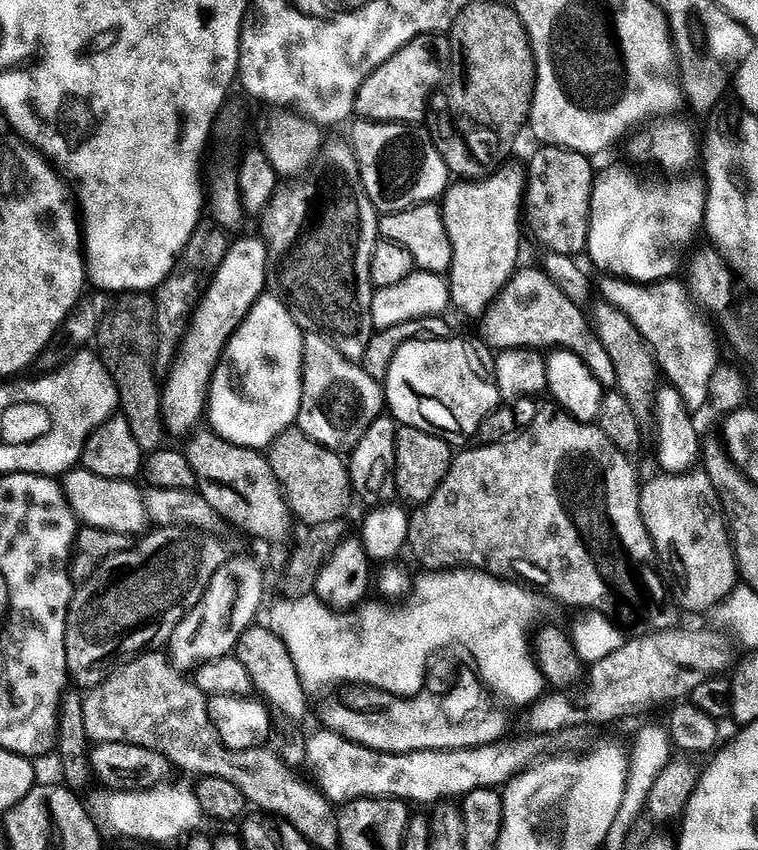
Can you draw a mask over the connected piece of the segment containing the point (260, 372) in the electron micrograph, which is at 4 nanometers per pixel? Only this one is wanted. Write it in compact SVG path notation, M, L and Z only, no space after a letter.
M265 294L252 307L242 326L224 347L223 355L215 366L207 390L206 420L211 431L224 440L243 448L267 450L286 429L293 427L300 418L302 386L304 385L305 329L297 324L288 305L276 294Z

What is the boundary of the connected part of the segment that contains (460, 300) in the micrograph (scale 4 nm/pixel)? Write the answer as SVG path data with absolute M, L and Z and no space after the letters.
M508 167L485 175L485 180L453 183L442 197L444 221L452 243L452 270L446 276L448 294L451 307L464 316L483 317L518 270L520 236L516 216L519 204L521 207L526 200L526 176L521 169L519 172Z

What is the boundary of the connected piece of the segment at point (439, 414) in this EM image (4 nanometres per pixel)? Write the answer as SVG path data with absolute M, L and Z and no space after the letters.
M449 338L447 340L411 340L410 342L406 342L403 344L402 347L398 350L398 354L394 354L394 358L390 362L390 370L388 371L388 378L387 380L383 381L382 387L384 390L384 395L386 397L386 408L387 411L390 413L393 420L396 421L397 425L403 426L405 428L417 428L418 430L422 430L426 434L430 434L431 436L439 436L440 439L445 440L449 446L456 446L456 443L459 442L459 440L472 440L473 437L475 437L477 430L480 429L482 426L482 422L488 415L493 412L496 408L499 408L502 403L502 397L500 395L500 391L498 390L498 386L496 385L496 374L493 368L493 365L490 363L490 356L488 360L488 352L486 349L483 348L482 345L479 344L476 340L456 340L457 338Z

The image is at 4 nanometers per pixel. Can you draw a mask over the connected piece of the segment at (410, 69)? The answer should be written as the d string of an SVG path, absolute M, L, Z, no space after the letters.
M427 39L411 40L398 54L378 66L362 82L356 95L355 115L376 124L415 124L428 112L428 99L440 84L440 60Z

